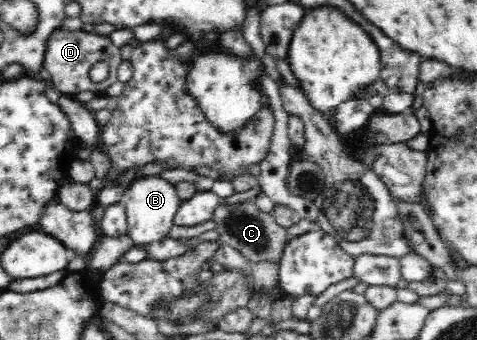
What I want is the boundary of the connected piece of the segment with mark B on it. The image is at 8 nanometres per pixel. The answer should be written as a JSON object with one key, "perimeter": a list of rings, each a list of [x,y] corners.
{"perimeter":[[[147,176],[135,180],[126,190],[120,203],[125,208],[127,235],[135,246],[151,245],[163,241],[174,224],[174,215],[182,201],[173,185],[160,176]]]}

